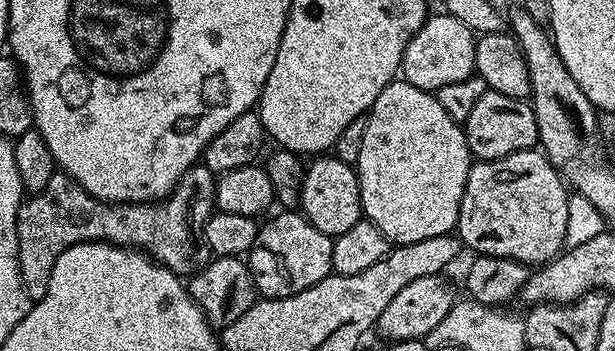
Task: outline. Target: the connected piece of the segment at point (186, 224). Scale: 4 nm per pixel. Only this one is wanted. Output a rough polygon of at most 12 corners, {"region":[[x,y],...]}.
{"region":[[57,171],[16,216],[20,278],[44,297],[83,241],[138,249],[177,275],[214,257],[217,174],[113,203]]}

